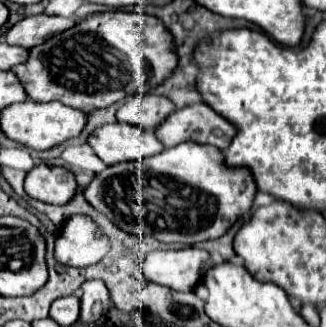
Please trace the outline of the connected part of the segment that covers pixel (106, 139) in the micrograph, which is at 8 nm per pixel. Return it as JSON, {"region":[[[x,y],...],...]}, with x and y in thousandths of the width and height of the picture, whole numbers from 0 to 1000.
{"region":[[[347,373],[304,385],[273,422],[267,440],[322,502],[359,495],[414,495],[457,483],[500,459],[500,440],[457,398],[426,398],[420,385]]]}

